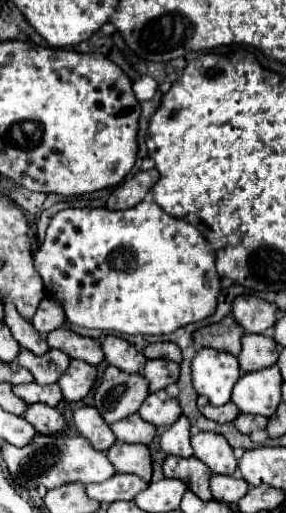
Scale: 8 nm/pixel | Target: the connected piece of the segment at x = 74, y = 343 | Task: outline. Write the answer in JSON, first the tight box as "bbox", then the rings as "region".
{"bbox":[46,329,104,365],"region":[[[54,329],[48,333],[46,341],[48,341],[50,349],[60,349],[70,359],[80,359],[90,365],[98,365],[104,359],[98,341],[80,337],[80,335],[72,333],[70,329]]]}

